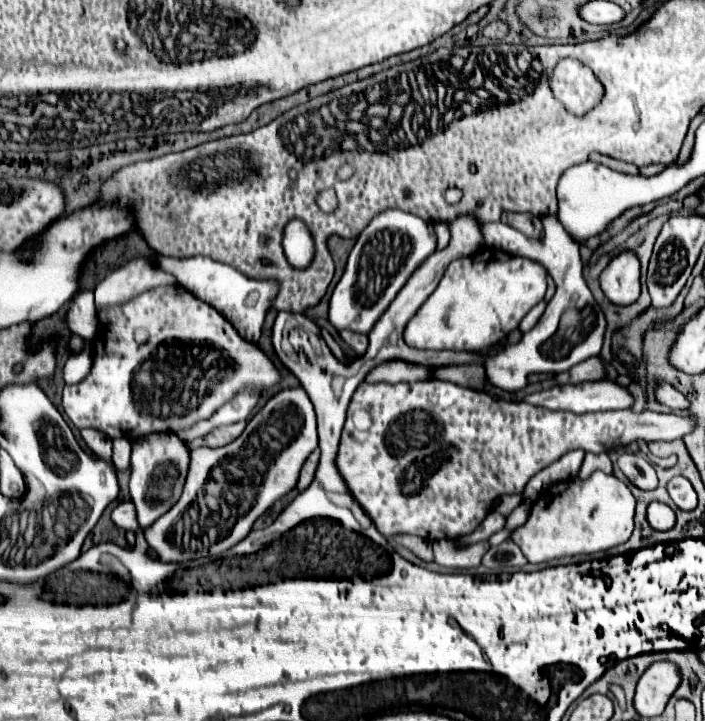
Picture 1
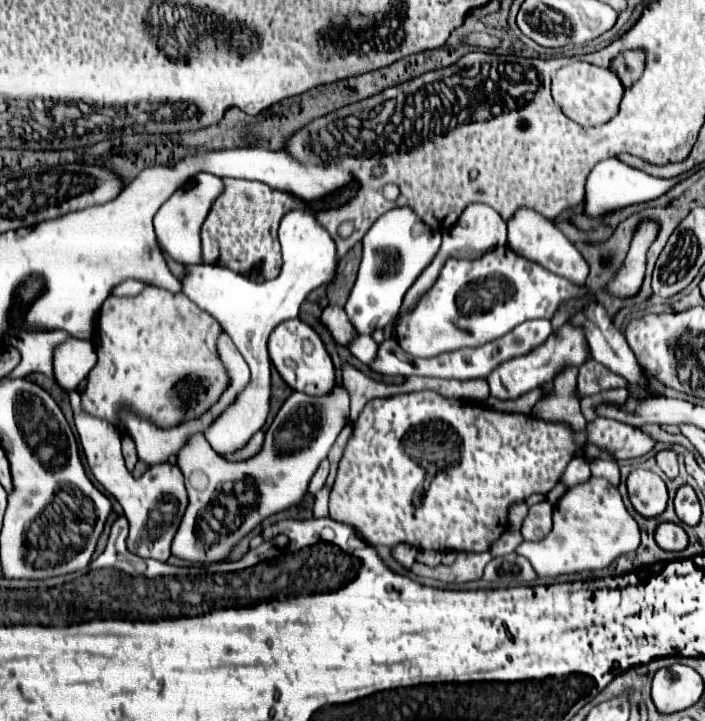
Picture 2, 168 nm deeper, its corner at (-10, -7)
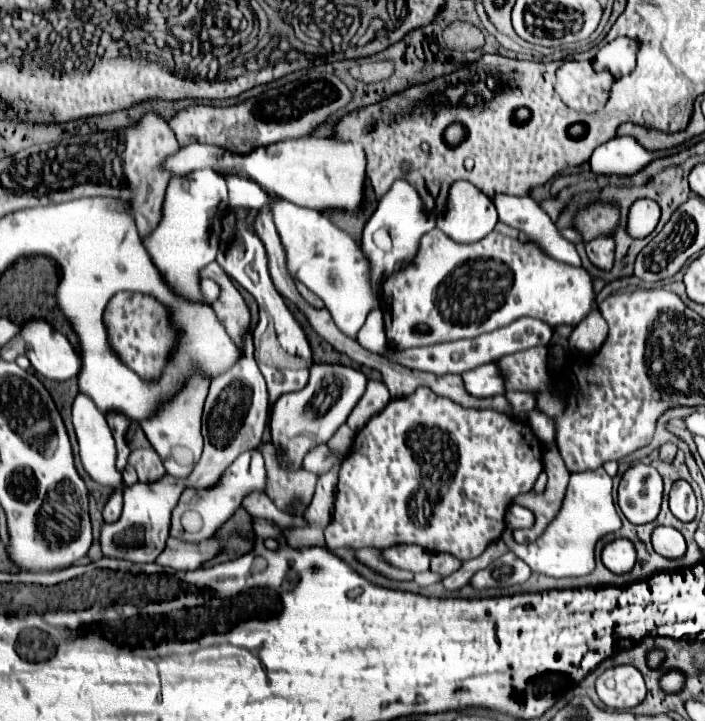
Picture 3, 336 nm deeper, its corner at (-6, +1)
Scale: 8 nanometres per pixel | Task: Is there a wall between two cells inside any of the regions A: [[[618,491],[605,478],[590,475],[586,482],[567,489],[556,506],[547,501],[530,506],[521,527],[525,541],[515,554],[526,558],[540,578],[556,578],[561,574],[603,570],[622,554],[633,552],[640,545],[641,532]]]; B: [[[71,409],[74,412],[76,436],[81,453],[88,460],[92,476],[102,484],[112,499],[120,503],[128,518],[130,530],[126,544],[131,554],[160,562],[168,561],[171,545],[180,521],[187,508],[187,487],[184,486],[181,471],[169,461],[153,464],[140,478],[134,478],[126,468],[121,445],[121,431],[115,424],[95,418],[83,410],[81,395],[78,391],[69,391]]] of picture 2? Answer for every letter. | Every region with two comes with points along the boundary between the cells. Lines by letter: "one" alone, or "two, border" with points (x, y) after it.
A: two, border (553, 507), (551, 515), (552, 525), (549, 532), (542, 539), (525, 541)
B: one

